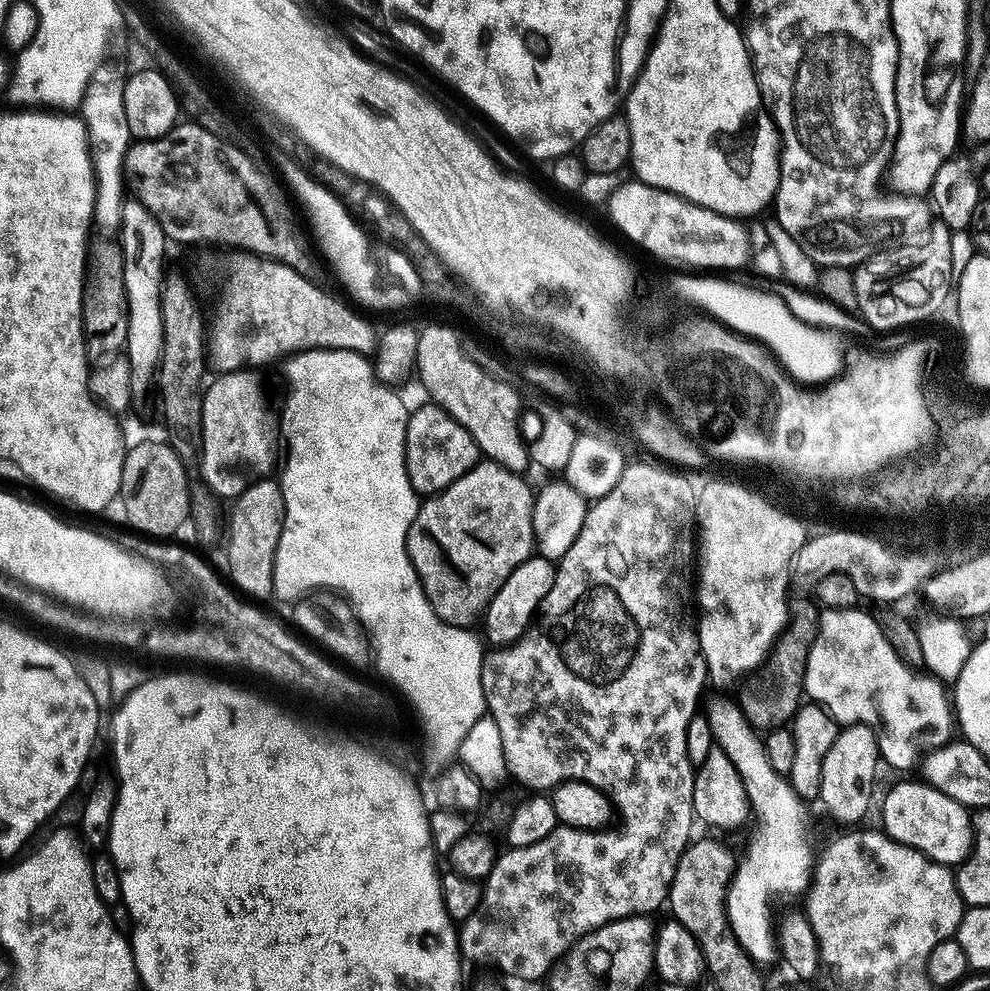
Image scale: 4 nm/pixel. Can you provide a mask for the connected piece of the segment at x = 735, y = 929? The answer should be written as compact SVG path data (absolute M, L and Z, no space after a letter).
M716 694L710 704L710 710L707 709L706 715L709 720L709 725L712 727L712 739L717 744L717 747L723 749L724 753L734 762L734 766L738 770L738 774L742 778L742 782L746 786L746 794L748 795L748 803L750 805L750 812L754 819L751 821L750 829L752 828L752 837L748 840L748 845L744 848L744 857L739 857L736 865L736 871L732 873L732 883L728 886L728 925L732 928L732 933L738 938L738 942L746 950L746 954L750 959L755 960L757 965L765 966L778 956L778 936L774 931L772 932L772 899L775 896L796 896L807 893L810 885L814 880L814 865L818 860L817 853L812 853L812 824L808 821L809 805L800 797L792 785L788 783L787 779L778 771L774 770L774 766L770 766L770 758L766 758L766 750L764 749L764 742L761 733L752 727L752 723L744 717L744 712L740 709L739 703L735 699L727 700L727 695Z

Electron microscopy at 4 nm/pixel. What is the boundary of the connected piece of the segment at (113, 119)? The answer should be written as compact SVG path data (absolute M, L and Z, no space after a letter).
M93 82L88 85L87 91L84 92L84 101L81 102L80 107L78 109L79 115L82 117L85 128L88 129L88 147L92 149L92 166L96 170L96 182L98 185L98 199L96 201L96 215L94 217L94 228L98 233L101 232L101 237L104 238L116 238L120 235L120 223L122 222L122 206L124 205L124 201L126 199L126 193L124 193L124 180L126 184L126 161L128 159L128 150L132 147L134 143L134 137L132 135L132 131L130 130L130 126L126 122L126 102L124 101L124 90L123 87L117 86L116 88L112 84L99 84L99 82Z

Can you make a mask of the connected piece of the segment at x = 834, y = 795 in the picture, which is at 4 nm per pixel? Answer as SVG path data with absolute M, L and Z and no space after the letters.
M849 724L841 727L840 733L834 738L834 746L830 746L830 751L826 753L826 762L822 762L822 786L820 787L820 795L818 797L819 803L824 803L824 808L837 820L840 824L848 824L844 826L856 826L860 819L868 812L868 807L872 804L872 783L876 780L876 760L881 759L880 747L876 745L876 733L871 728L867 728L864 724Z

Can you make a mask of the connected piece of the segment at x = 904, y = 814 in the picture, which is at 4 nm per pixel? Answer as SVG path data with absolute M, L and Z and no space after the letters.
M904 780L884 796L880 804L882 830L891 840L918 850L928 859L959 866L968 859L972 850L972 818L967 807L927 782Z

